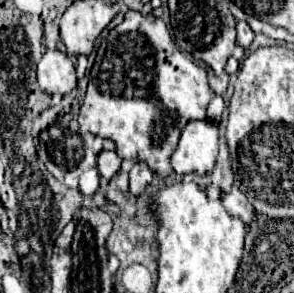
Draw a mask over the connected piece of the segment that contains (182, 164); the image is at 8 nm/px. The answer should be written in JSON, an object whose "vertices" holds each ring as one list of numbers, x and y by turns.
{"vertices":[[190,120,182,130,178,148,172,154,176,174,206,174,218,156,218,124,212,120]]}

